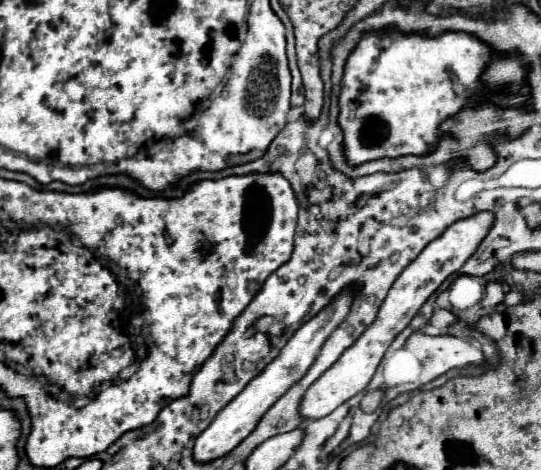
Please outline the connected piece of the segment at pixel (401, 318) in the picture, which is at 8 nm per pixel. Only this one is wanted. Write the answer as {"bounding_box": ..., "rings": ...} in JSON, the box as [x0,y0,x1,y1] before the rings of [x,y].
{"bounding_box":[301,212,495,418],"rings":[[[479,212],[469,218],[457,220],[451,224],[437,240],[433,240],[395,280],[391,286],[387,298],[383,300],[379,314],[375,322],[359,336],[359,340],[343,352],[343,356],[317,380],[311,384],[311,388],[305,392],[305,398],[301,400],[301,414],[305,418],[323,418],[329,412],[333,412],[337,406],[347,402],[351,396],[361,392],[373,378],[381,358],[385,356],[387,348],[395,340],[395,336],[409,326],[413,316],[419,312],[423,302],[441,286],[441,282],[453,274],[459,272],[459,268],[471,258],[471,254],[477,250],[477,246],[483,242],[483,238],[489,234],[489,230],[495,224],[493,212]]]}

